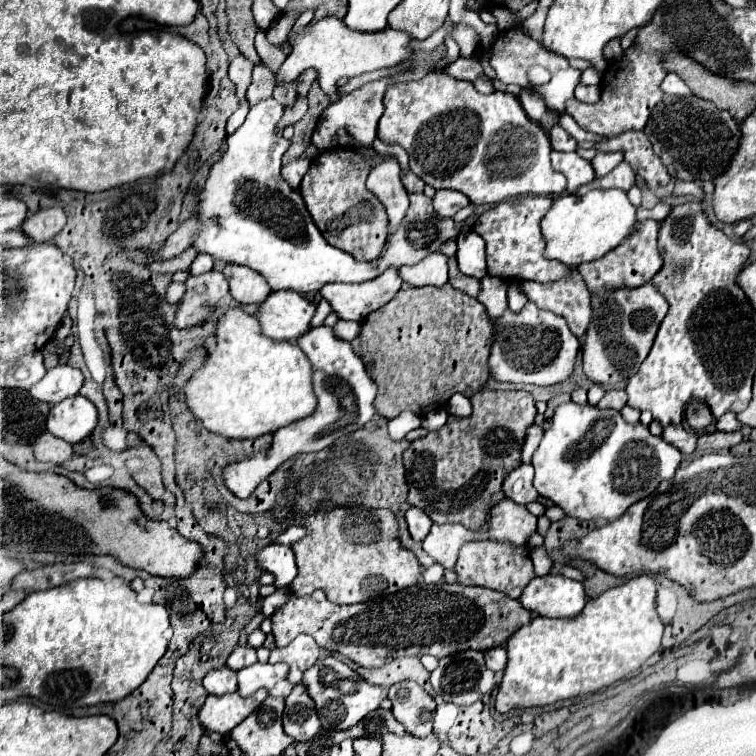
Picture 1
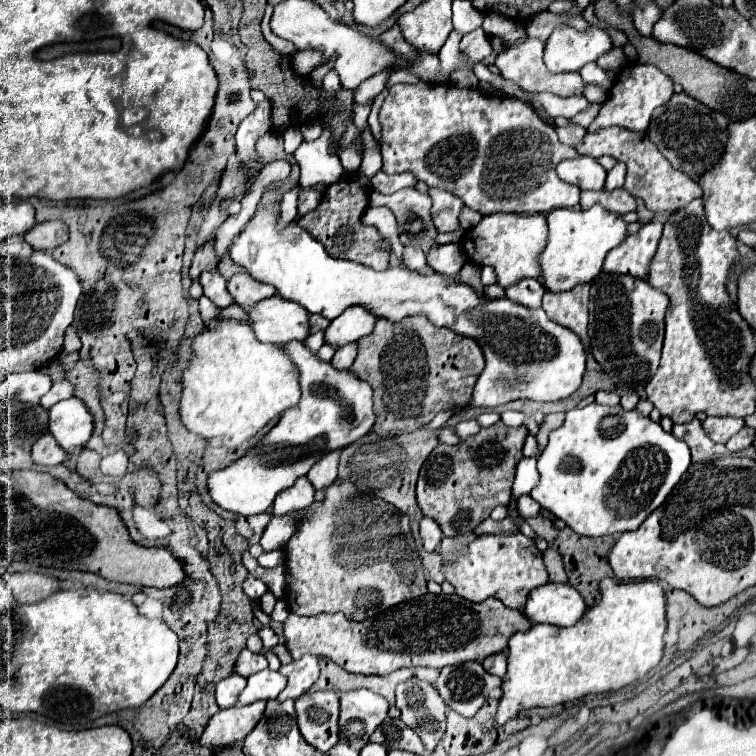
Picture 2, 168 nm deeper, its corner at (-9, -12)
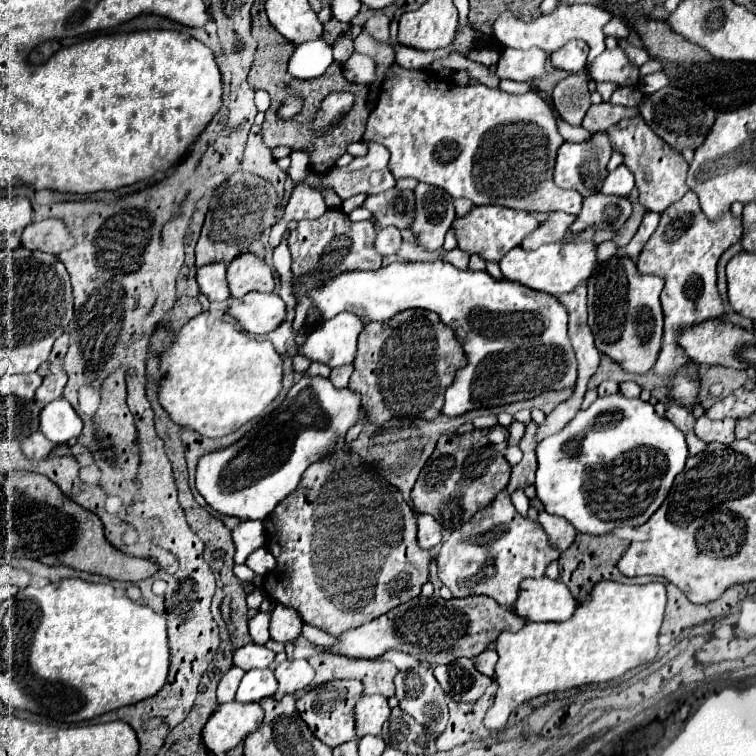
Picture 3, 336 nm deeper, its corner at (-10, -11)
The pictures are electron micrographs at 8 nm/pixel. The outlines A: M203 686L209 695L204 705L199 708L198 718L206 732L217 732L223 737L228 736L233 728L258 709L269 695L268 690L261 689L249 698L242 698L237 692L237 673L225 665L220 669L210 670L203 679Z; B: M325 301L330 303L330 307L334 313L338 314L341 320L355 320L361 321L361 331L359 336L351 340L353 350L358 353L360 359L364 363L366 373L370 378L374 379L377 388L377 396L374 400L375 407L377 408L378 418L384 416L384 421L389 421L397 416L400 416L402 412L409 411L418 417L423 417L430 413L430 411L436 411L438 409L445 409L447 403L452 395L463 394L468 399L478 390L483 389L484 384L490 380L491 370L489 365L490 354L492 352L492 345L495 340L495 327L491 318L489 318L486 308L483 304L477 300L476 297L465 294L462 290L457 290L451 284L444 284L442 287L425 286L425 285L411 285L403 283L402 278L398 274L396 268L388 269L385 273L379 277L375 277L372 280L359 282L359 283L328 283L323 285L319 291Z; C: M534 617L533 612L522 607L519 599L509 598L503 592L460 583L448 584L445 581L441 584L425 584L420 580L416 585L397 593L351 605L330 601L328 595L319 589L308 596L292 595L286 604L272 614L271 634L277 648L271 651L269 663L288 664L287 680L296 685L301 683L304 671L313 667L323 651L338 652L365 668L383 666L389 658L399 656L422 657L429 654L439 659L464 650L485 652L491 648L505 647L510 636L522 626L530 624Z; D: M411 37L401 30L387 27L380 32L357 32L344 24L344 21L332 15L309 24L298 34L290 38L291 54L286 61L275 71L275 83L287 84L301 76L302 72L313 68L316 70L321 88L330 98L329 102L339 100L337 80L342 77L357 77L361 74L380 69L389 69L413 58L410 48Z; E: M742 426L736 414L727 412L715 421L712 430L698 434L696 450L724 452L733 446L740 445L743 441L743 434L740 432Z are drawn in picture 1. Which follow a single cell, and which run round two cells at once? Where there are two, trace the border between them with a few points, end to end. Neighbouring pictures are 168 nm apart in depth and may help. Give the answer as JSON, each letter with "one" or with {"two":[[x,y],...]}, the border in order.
{"A":{"two":[[236,691],[222,694],[209,695]]},"B":{"two":[[403,283],[389,300],[361,321]]},"C":{"two":[[277,647],[286,645],[298,633],[306,633],[323,650]]},"D":"one","E":{"two":[[713,428],[727,432],[739,431]]}}

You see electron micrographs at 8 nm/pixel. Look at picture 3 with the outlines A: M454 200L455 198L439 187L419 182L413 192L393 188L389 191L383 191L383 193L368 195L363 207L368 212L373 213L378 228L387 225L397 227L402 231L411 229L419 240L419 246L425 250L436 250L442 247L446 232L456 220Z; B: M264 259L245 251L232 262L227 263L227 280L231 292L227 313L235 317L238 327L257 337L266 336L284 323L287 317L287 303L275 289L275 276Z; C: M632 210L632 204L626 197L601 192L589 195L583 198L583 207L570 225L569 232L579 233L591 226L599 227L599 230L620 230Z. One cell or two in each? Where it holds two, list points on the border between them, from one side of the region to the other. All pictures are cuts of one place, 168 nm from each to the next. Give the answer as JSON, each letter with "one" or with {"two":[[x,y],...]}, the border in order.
{"A":{"two":[[413,191],[416,214],[412,220],[411,228]]},"B":{"two":[[272,292],[250,291],[240,299],[231,298]]},"C":"one"}

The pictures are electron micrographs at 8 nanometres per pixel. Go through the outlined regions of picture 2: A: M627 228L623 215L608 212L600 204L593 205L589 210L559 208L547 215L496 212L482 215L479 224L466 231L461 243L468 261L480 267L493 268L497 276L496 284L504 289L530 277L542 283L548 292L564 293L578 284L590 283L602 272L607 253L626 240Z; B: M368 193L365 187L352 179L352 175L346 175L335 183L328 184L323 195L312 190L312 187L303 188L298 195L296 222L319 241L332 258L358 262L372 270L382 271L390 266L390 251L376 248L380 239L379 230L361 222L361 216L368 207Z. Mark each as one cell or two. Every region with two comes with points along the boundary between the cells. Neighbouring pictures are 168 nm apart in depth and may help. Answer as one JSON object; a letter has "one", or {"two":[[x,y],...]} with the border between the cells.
{"A":{"two":[[546,215],[547,235],[537,259],[539,278],[542,282]]},"B":{"two":[[322,195],[314,209],[298,218]]}}

